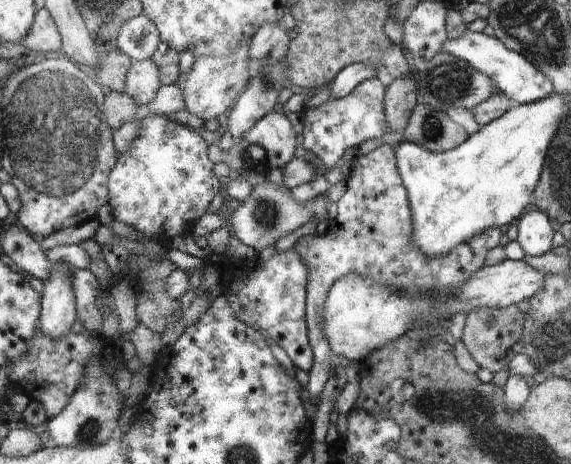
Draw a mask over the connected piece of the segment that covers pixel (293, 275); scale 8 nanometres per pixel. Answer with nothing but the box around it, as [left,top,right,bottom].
[227,249,314,373]

